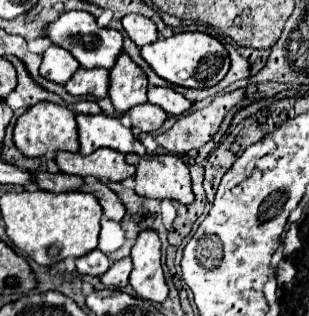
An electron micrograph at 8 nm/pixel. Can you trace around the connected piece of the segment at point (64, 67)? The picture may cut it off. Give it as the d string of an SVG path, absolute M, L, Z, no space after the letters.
M56 44L46 48L42 56L44 60L40 66L40 74L58 84L66 84L74 76L74 72L80 68L74 56L70 52L64 52L64 48L56 48Z

